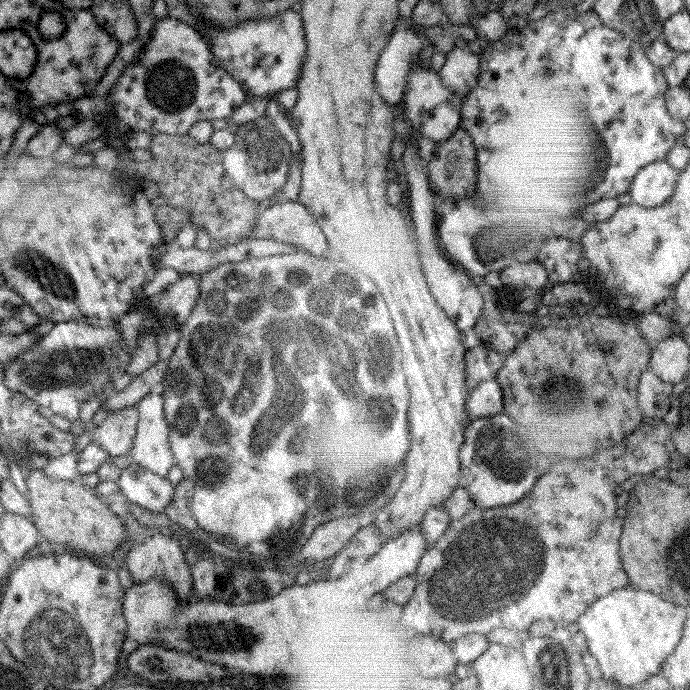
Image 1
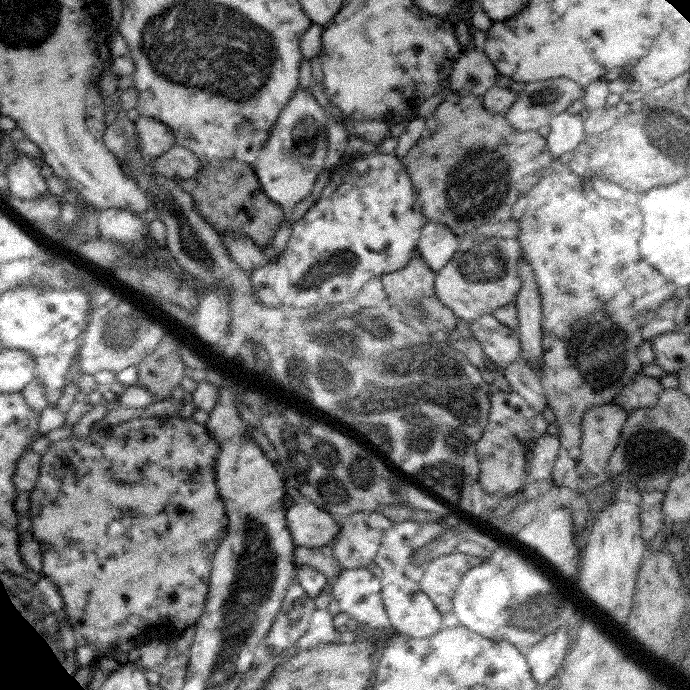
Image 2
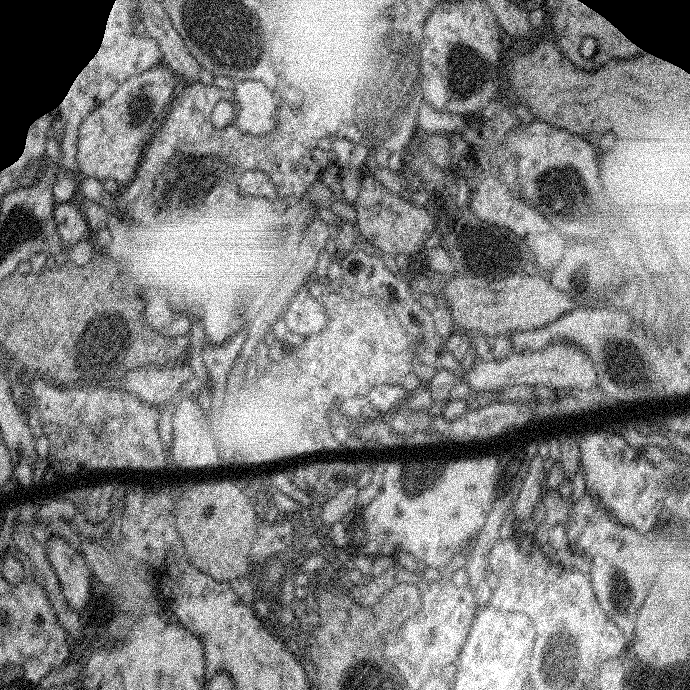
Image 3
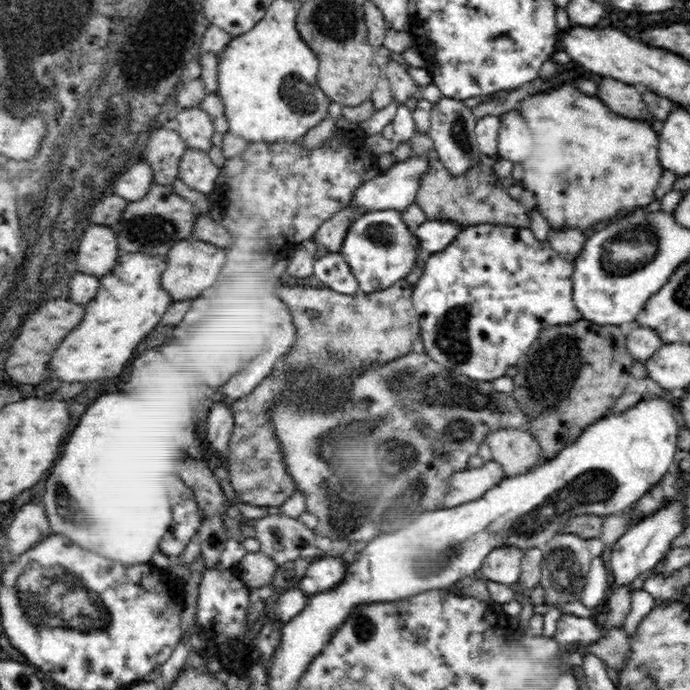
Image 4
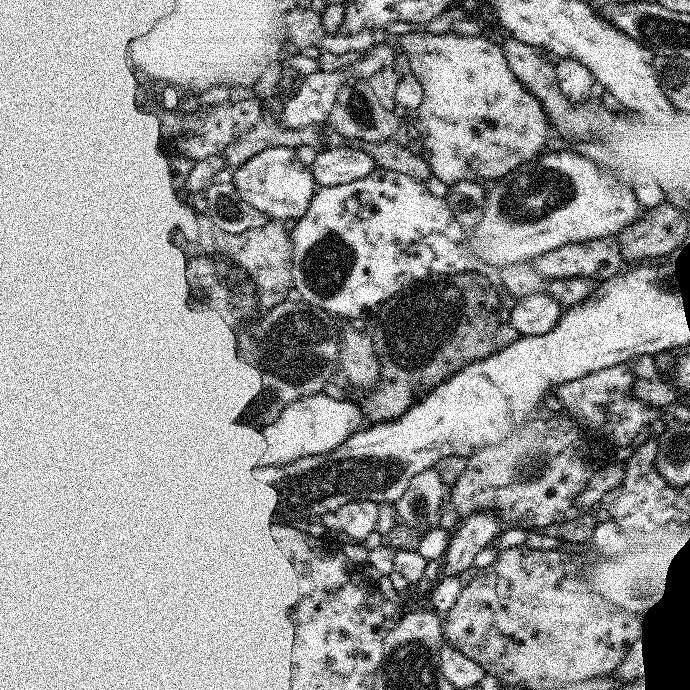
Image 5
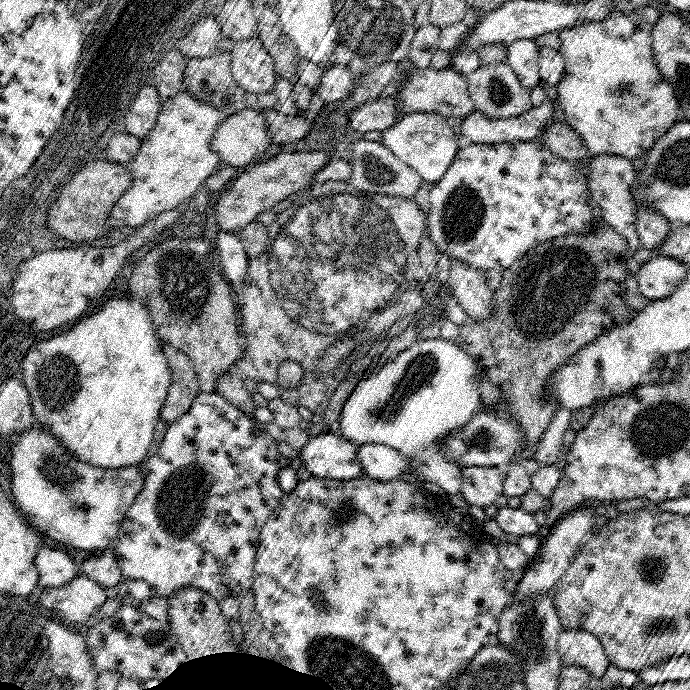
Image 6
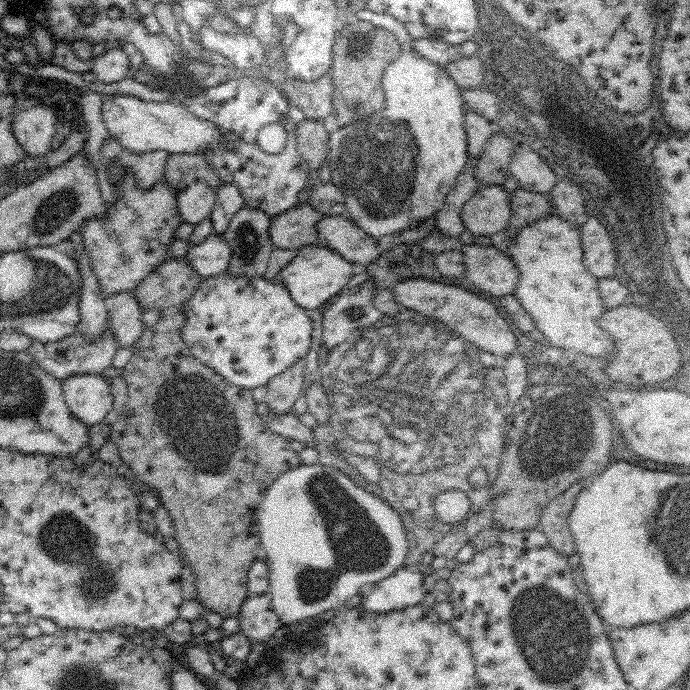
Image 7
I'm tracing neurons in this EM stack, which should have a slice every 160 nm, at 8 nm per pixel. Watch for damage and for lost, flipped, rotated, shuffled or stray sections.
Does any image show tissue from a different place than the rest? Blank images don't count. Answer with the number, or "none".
3

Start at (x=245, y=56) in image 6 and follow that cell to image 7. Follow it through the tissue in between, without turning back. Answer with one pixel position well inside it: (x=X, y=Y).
(x=483, y=214)

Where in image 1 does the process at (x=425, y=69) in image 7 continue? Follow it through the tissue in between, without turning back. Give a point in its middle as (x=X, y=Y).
(x=630, y=630)

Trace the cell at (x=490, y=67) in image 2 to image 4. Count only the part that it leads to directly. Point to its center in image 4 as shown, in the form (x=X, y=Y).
(x=515, y=138)

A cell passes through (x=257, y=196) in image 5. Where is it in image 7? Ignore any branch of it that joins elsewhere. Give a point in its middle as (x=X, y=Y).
(x=317, y=274)

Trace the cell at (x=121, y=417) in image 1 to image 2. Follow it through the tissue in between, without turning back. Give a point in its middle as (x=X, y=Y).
(x=357, y=543)

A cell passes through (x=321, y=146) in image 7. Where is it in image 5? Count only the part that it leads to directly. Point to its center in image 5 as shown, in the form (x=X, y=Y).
(x=306, y=29)

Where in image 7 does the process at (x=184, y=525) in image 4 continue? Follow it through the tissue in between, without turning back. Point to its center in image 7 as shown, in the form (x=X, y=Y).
(x=553, y=520)

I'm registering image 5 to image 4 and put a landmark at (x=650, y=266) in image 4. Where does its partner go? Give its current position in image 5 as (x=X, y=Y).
(x=531, y=220)

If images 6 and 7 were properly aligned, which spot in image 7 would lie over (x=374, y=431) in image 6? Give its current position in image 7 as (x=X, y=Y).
(x=366, y=559)

